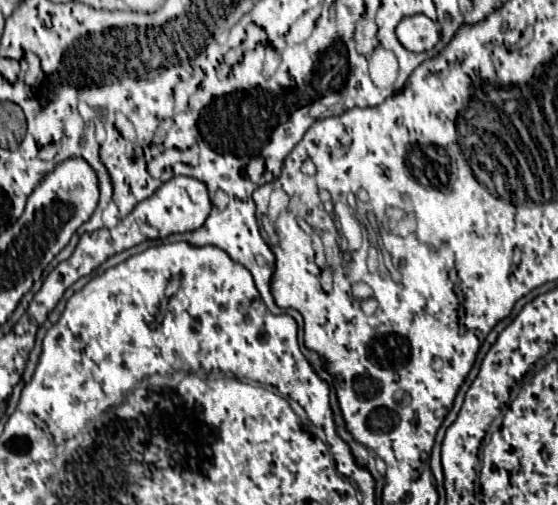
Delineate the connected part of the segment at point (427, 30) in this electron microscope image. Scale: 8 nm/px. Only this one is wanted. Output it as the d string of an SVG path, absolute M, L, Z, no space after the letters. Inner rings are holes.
M414 15L414 17L402 19L400 25L396 27L396 35L398 35L398 41L408 51L414 51L414 53L430 51L440 41L438 25L426 15Z

